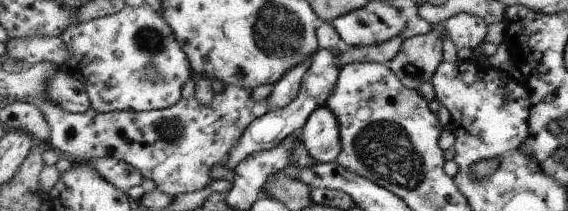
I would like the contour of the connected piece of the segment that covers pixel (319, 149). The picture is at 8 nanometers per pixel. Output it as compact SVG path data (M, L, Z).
M325 104L316 108L300 129L300 140L318 163L336 163L341 153L340 123Z

